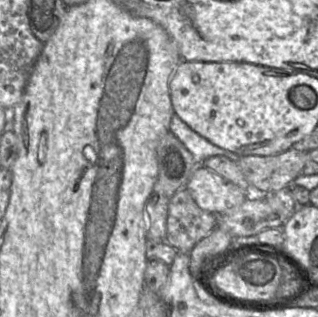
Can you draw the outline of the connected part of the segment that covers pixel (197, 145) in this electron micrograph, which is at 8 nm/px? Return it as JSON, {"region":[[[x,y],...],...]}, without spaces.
{"region":[[[176,113],[171,118],[170,131],[182,142],[198,163],[202,163],[212,156],[225,156],[234,162],[240,158],[236,153],[220,148],[200,136],[183,122]]]}

